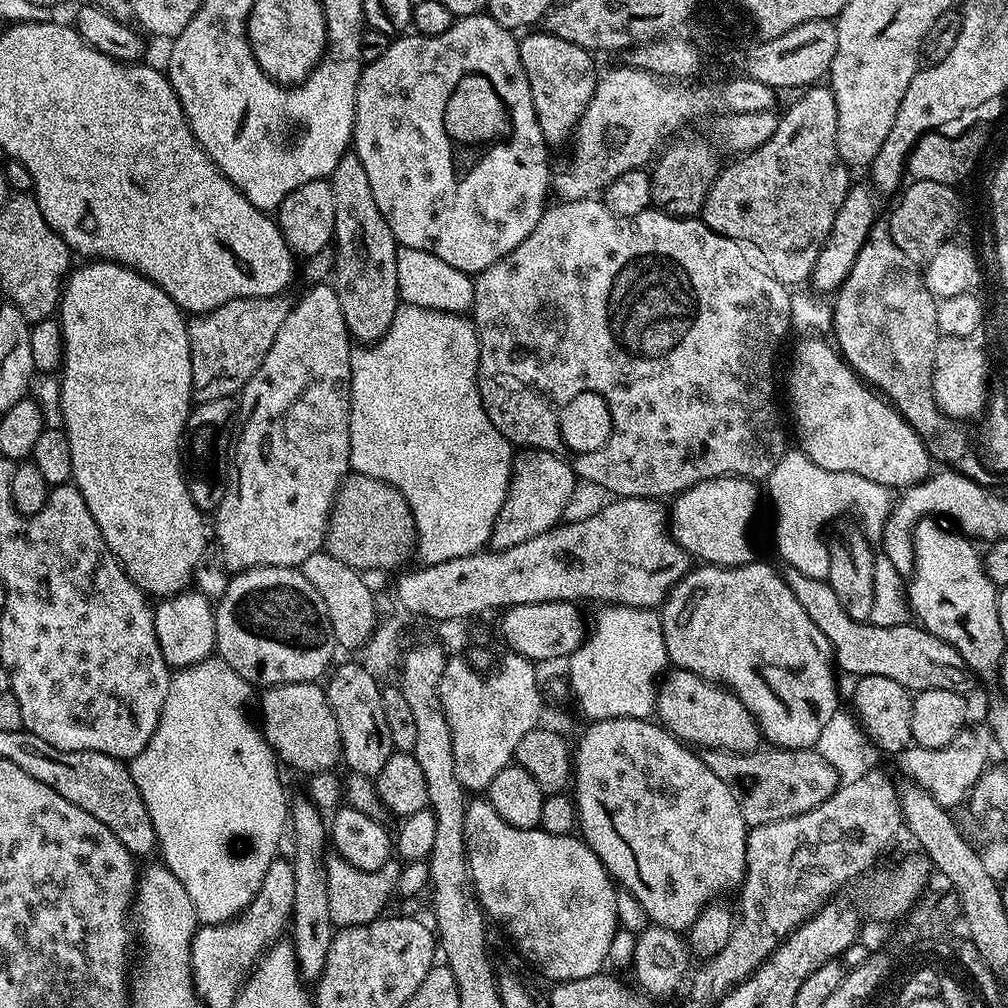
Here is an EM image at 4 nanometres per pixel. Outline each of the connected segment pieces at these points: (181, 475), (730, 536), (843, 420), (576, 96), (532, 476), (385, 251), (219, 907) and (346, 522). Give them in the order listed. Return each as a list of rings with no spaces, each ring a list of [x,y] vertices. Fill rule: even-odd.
[[[84,262],[80,269],[73,271],[64,281],[58,319],[64,339],[64,362],[58,373],[60,379],[60,416],[64,432],[70,442],[72,459],[72,480],[85,499],[90,514],[98,524],[106,546],[119,560],[119,564],[139,587],[140,591],[152,598],[179,596],[193,583],[194,573],[205,559],[204,547],[210,544],[210,536],[204,533],[205,513],[193,502],[188,493],[188,481],[182,467],[182,441],[184,427],[192,413],[194,399],[191,382],[191,350],[188,337],[188,323],[185,313],[177,306],[159,284],[147,280],[140,272],[135,272],[124,264],[115,262]]]
[[[723,476],[706,482],[698,482],[693,488],[675,497],[670,504],[670,531],[684,549],[688,551],[689,557],[698,559],[708,566],[719,566],[721,568],[737,568],[740,564],[753,563],[752,544],[748,541],[748,527],[756,516],[756,507],[762,500],[760,492],[755,483],[745,480],[743,476]]]
[[[804,338],[799,343],[792,352],[792,365],[788,368],[788,408],[792,411],[799,451],[806,453],[810,462],[818,462],[822,470],[858,474],[891,490],[911,488],[928,479],[934,461],[912,425],[907,424],[883,396],[852,371],[852,367],[827,339]]]
[[[532,30],[525,36],[528,37],[519,41],[520,57],[526,78],[530,82],[530,94],[544,143],[549,146],[567,145],[573,139],[576,124],[582,118],[596,89],[598,71],[596,72],[596,64],[592,61],[595,60],[593,53],[582,46],[574,46],[574,42],[566,42],[551,32]]]
[[[520,448],[512,458],[512,481],[508,483],[508,497],[494,522],[491,547],[501,552],[555,528],[565,519],[564,511],[576,492],[576,484],[576,470],[564,456],[555,456],[541,448]]]
[[[349,150],[334,166],[330,177],[334,190],[334,251],[336,267],[334,269],[334,287],[338,294],[338,306],[342,306],[342,314],[346,318],[348,335],[357,343],[375,343],[390,330],[390,322],[394,322],[396,309],[401,307],[398,290],[398,247],[390,226],[386,226],[386,218],[382,218],[382,210],[378,210],[378,202],[374,202],[374,193],[370,190],[370,182],[366,179],[366,169],[358,162],[355,151]]]
[[[216,654],[202,662],[191,664],[188,668],[179,669],[169,679],[166,702],[162,706],[160,721],[150,742],[144,747],[142,754],[138,754],[130,762],[134,786],[138,786],[138,794],[142,794],[142,802],[146,802],[150,822],[154,822],[158,852],[159,855],[164,855],[162,863],[165,868],[172,871],[174,878],[178,878],[178,882],[182,882],[186,894],[190,894],[190,904],[194,906],[196,919],[201,925],[226,924],[230,920],[235,920],[248,907],[266,878],[266,870],[272,865],[272,861],[277,859],[276,847],[279,846],[284,832],[286,836],[286,825],[290,820],[290,800],[289,797],[284,797],[284,784],[280,781],[281,765],[278,763],[278,757],[265,739],[263,731],[257,725],[255,728],[244,713],[244,707],[248,704],[248,695],[251,692],[254,692],[253,685],[243,680],[227,662],[221,660]]]
[[[349,475],[337,490],[328,516],[326,550],[338,558],[338,562],[346,562],[346,566],[361,574],[369,574],[375,568],[403,569],[403,564],[417,555],[414,514],[406,498],[378,478]]]

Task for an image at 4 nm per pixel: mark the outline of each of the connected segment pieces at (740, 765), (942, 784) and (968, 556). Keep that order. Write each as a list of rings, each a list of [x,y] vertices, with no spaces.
[[[773,747],[768,750],[772,752],[764,751],[731,752],[725,748],[706,748],[699,753],[700,760],[726,782],[742,810],[742,818],[750,826],[778,822],[810,811],[836,792],[836,770],[819,750]]]
[[[980,722],[974,726],[965,726],[946,747],[924,748],[914,744],[901,751],[896,760],[901,772],[906,775],[904,777],[926,789],[939,805],[952,810],[967,799],[973,785],[987,769],[994,749],[992,729],[987,723]]]
[[[929,518],[920,520],[914,530],[912,545],[916,564],[912,567],[912,575],[906,584],[907,605],[911,615],[924,629],[950,642],[950,646],[954,646],[954,650],[962,654],[962,658],[971,666],[973,673],[995,673],[999,669],[1001,658],[1006,655],[1002,626],[998,623],[997,585],[993,584],[992,579],[986,574],[981,549],[976,549],[977,545],[963,532],[943,526],[948,527],[939,519]]]

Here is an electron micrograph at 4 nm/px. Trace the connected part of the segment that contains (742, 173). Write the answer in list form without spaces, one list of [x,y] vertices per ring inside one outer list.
[[[812,86],[797,96],[800,97],[785,110],[784,117],[775,121],[774,134],[770,134],[762,146],[733,159],[736,161],[729,168],[728,165],[721,167],[702,209],[703,222],[710,230],[739,240],[745,246],[753,244],[772,276],[789,286],[803,285],[800,283],[811,277],[814,262],[818,262],[818,254],[850,187],[849,165],[840,159],[836,149],[838,114],[831,87]]]

